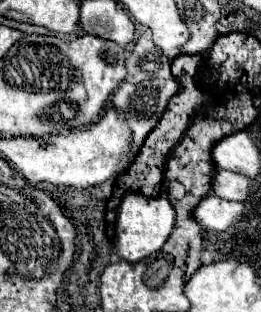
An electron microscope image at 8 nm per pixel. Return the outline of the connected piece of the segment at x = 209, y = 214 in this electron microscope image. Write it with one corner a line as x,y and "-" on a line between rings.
208,195
196,207
196,221
206,231
224,231
230,229
232,221
238,221
244,215
244,203
240,201
226,201
216,195

